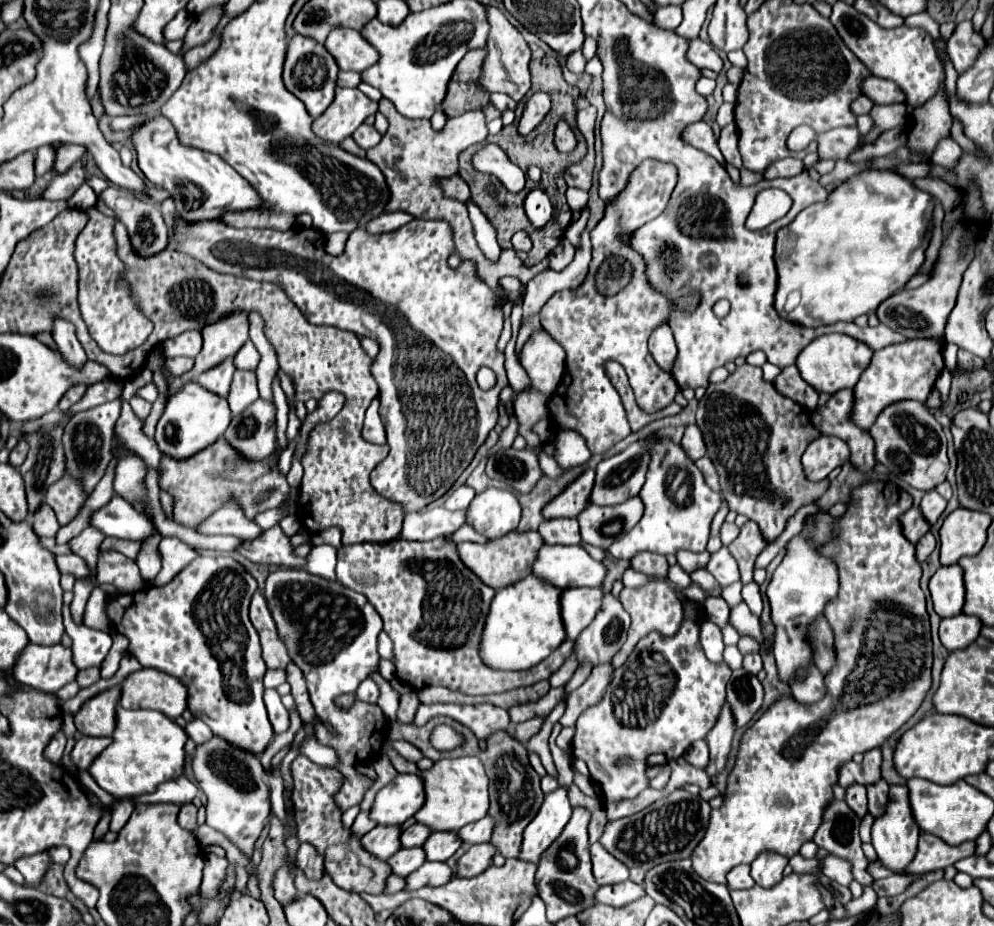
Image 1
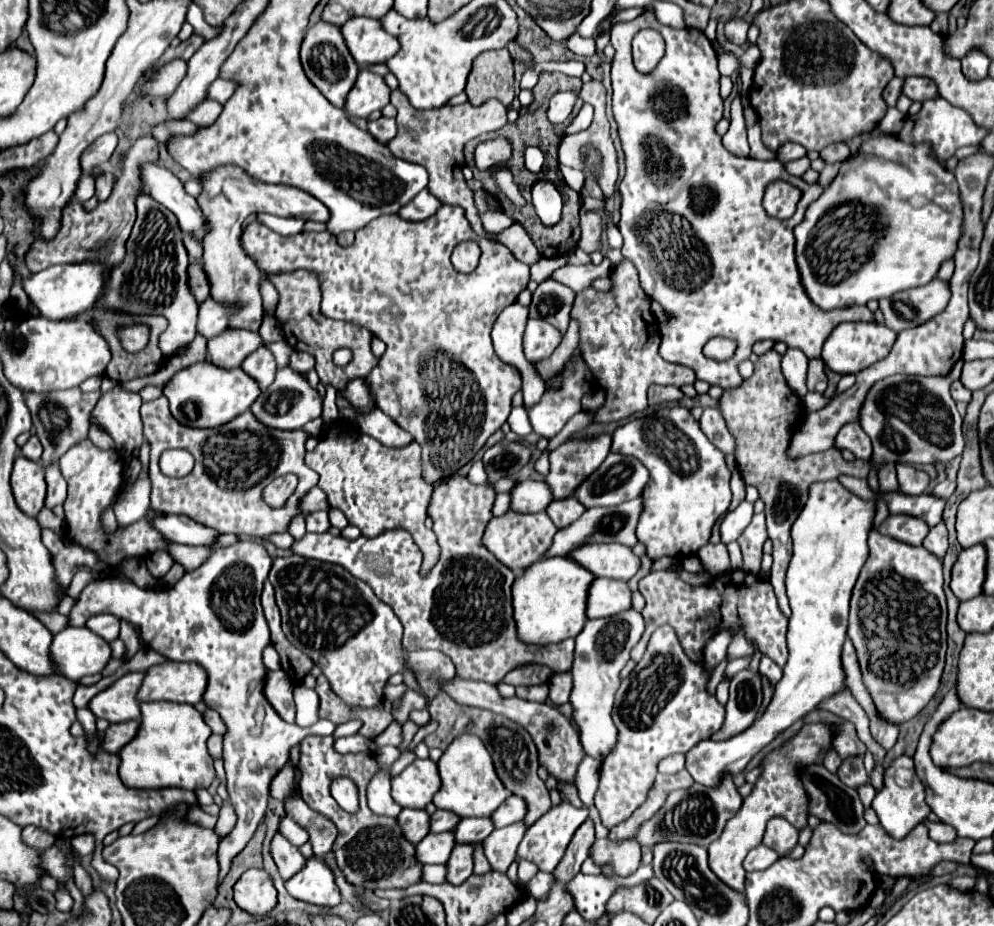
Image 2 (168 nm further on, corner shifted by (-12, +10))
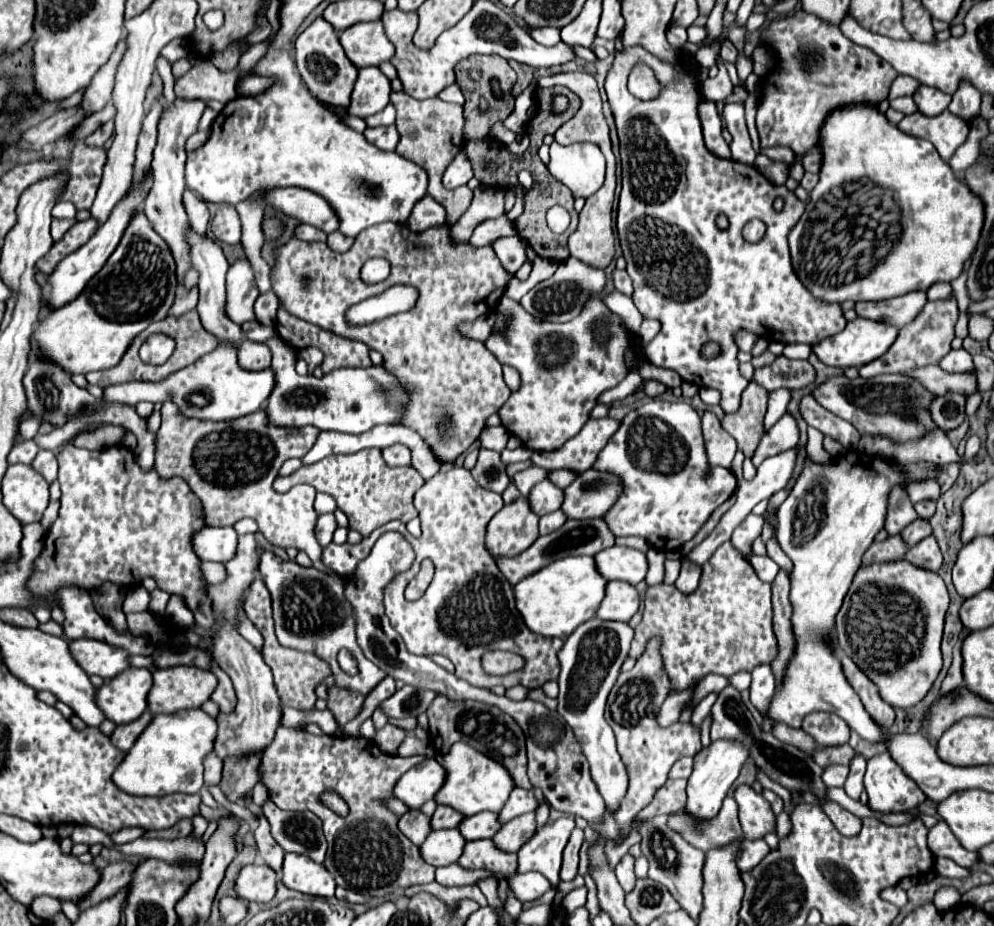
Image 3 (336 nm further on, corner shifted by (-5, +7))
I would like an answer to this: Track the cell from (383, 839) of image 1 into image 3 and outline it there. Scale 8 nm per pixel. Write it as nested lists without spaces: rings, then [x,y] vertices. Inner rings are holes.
[[[410,809],[408,813],[404,813],[400,817],[398,823],[400,831],[414,843],[414,845],[422,845],[422,841],[430,835],[432,827],[430,827],[430,817],[426,817],[422,811],[418,809]]]

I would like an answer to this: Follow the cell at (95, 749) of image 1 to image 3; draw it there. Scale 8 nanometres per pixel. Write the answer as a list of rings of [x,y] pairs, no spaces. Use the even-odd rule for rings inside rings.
[[[144,711],[144,713],[142,713],[142,717],[140,717],[140,719],[136,719],[134,723],[118,725],[118,727],[116,727],[116,731],[114,731],[114,735],[112,735],[112,743],[114,743],[118,749],[128,751],[128,749],[134,745],[134,741],[140,737],[140,733],[148,727],[148,723],[150,723],[150,721],[152,721],[150,711]]]

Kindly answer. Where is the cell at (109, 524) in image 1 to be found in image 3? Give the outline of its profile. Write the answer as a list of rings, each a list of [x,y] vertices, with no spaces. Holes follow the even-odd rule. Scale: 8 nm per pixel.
[[[206,527],[194,537],[194,551],[202,561],[226,563],[236,555],[236,545],[234,527]]]

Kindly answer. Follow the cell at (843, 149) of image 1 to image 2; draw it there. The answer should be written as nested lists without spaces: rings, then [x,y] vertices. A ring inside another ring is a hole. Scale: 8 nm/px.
[[[833,142],[833,144],[829,144],[825,150],[821,150],[821,158],[827,162],[827,164],[831,164],[831,162],[841,162],[841,160],[845,160],[845,158],[849,158],[851,156],[851,150],[849,150],[849,146],[845,144],[845,142]]]

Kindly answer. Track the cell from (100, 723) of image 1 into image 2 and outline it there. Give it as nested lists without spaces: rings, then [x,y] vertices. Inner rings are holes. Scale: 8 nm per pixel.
[[[131,672],[113,682],[109,688],[99,692],[91,702],[89,710],[111,724],[115,722],[127,722],[137,720],[141,716],[139,704],[137,704],[137,690],[143,682],[143,672]]]

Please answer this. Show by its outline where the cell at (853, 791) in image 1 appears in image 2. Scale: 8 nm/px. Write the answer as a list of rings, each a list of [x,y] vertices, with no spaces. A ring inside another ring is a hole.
[[[849,758],[849,762],[843,762],[837,776],[849,788],[859,788],[869,782],[869,776],[863,768],[863,758]]]

